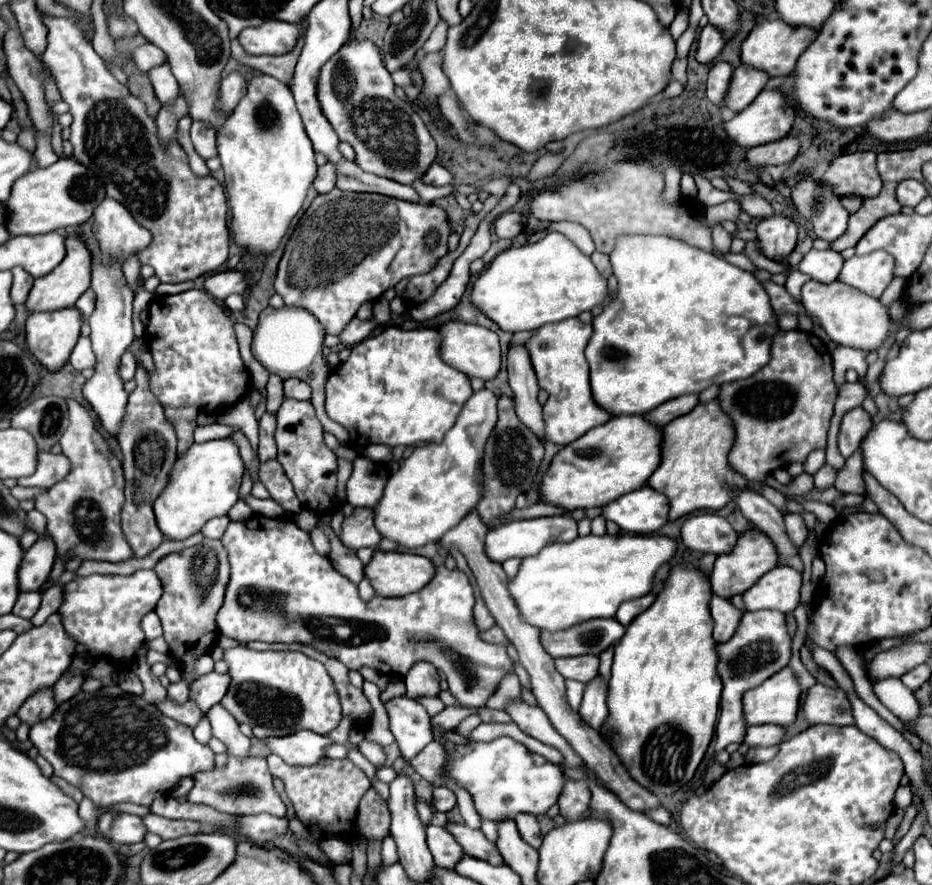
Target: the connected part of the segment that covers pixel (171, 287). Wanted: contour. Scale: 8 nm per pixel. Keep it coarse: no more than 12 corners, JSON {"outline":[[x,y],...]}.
{"outline":[[193,282],[161,284],[155,294],[177,294],[193,288]]}

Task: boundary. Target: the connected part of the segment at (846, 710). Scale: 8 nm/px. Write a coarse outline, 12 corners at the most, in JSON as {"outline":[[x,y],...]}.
{"outline":[[823,684],[807,690],[809,724],[855,724],[845,692]]}

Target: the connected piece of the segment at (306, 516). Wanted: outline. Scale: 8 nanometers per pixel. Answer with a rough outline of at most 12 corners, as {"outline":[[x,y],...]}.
{"outline":[[301,510],[293,518],[303,530],[311,530],[317,526],[319,516]]}

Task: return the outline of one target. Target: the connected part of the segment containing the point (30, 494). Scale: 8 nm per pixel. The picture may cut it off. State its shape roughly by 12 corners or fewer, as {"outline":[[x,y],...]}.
{"outline":[[15,486],[11,492],[17,500],[43,494],[41,488]]}

